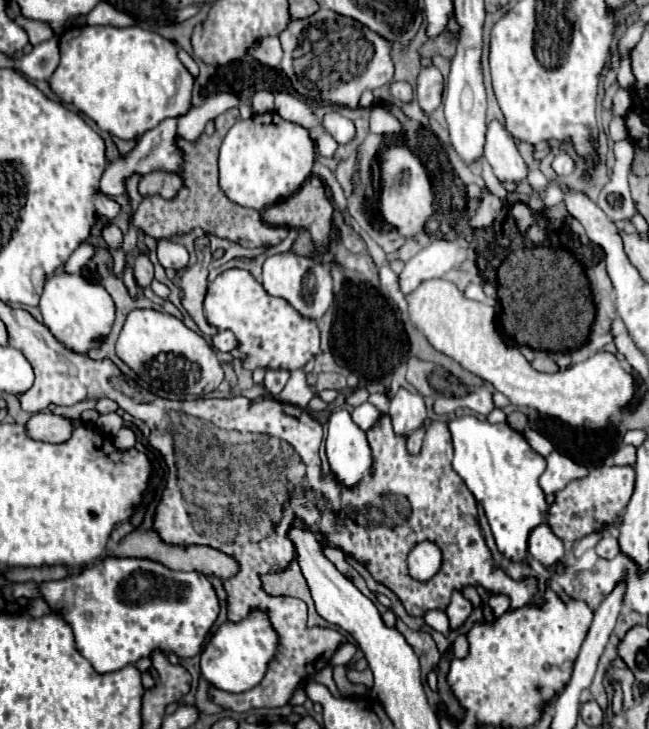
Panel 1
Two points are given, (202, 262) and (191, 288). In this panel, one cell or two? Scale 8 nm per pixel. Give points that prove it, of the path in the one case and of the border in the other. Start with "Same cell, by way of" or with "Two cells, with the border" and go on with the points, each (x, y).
Same cell, by way of (195, 275)

